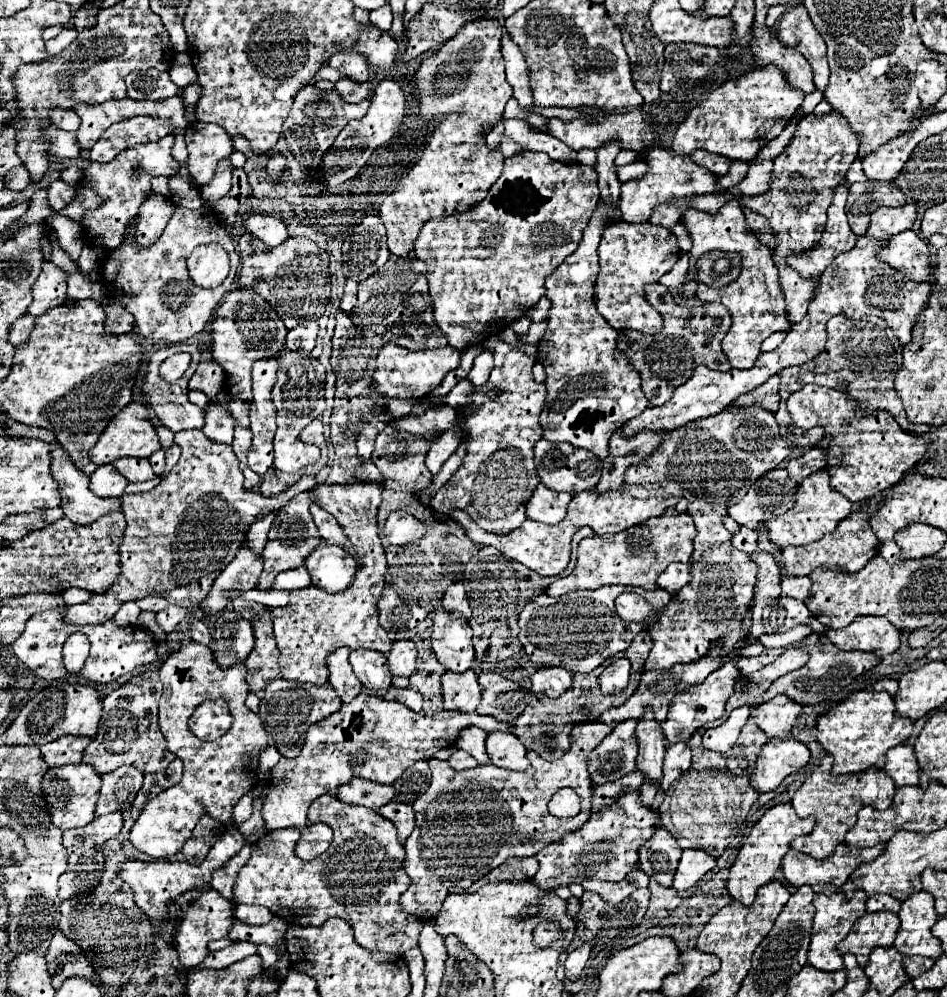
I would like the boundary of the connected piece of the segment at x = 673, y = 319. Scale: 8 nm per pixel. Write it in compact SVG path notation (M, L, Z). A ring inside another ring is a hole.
M660 283L646 285L646 299L662 315L662 333L644 335L638 331L620 331L618 349L626 353L634 369L640 373L642 391L648 405L664 405L676 387L686 383L698 365L706 365L714 371L728 371L730 363L722 353L720 341L730 329L730 313L722 303L676 303L670 291Z

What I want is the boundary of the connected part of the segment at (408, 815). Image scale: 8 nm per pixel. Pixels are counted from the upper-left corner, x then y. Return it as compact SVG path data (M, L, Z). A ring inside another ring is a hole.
M392 801L392 803L384 805L384 807L380 807L378 813L396 825L396 829L398 829L398 841L404 843L406 837L414 829L414 809L410 805L406 805L406 803Z

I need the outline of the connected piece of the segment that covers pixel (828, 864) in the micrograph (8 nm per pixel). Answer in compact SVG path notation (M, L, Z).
M840 843L834 853L826 859L826 861L814 861L810 855L804 855L796 849L790 849L784 859L782 859L782 873L786 877L786 881L792 885L792 887L802 887L802 885L810 885L814 889L814 893L824 893L824 895L830 895L830 893L838 893L840 887L848 881L850 873L866 863L866 861L874 861L882 851L884 851L884 843L876 845L876 847L866 847L866 849L860 849L860 847L852 847L852 845L846 845L846 843Z

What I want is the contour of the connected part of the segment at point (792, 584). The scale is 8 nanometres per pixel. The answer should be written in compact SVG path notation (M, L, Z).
M788 575L784 595L796 597L796 599L806 599L808 593L810 593L810 585L812 585L810 577L792 577L792 575Z

